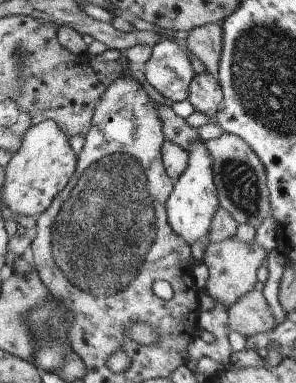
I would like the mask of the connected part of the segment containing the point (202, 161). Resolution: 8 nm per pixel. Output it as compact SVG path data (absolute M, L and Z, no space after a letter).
M199 137L186 147L187 164L184 171L173 182L170 195L165 199L164 209L168 225L174 233L183 237L187 244L201 240L206 243L207 233L213 213L219 207L217 191L213 182L212 158Z

